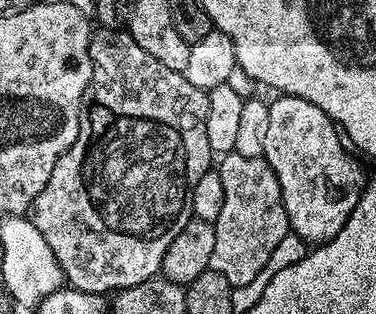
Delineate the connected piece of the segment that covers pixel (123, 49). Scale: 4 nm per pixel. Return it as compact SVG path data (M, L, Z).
M99 27L91 31L90 34L90 57L92 58L92 78L86 88L86 93L82 99L82 117L80 118L80 130L76 142L63 156L58 157L56 166L52 170L52 178L40 190L40 194L34 199L32 209L32 219L36 230L44 234L44 242L52 250L56 262L60 266L65 283L69 287L81 292L100 292L103 294L113 294L123 288L131 288L145 280L153 280L161 273L164 254L168 254L168 246L172 246L172 238L188 226L194 211L192 210L192 189L196 182L200 182L200 177L205 172L211 171L212 153L208 146L208 98L207 89L200 86L192 86L188 82L185 72L168 70L168 66L156 62L148 50L143 50L141 46L136 46L136 42L130 36L129 31L121 28L106 29Z

